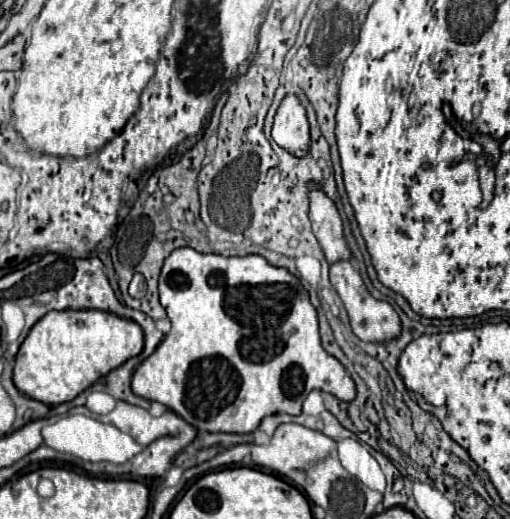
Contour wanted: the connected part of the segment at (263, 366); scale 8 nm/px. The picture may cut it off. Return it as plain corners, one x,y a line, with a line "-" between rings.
192,248
174,250
164,260
164,268
162,268
162,274
160,274
160,304
168,312
168,318
172,322
172,330
164,336
160,346
154,350
154,354
148,356
136,368
134,376
132,376
132,392
136,396
142,396
142,398
150,400
150,402
164,404
166,408
170,408
172,412
182,416
196,430
228,432
228,434
252,434
260,426
262,418
272,416
272,414
280,414
280,412
290,414
290,416
302,414
302,402
312,390
322,390
322,392
328,392
328,394
336,396
342,402
352,402
356,398
356,386
354,386
350,374
346,372
346,368
322,348
320,334
318,334
316,310
308,300
308,292
304,290
302,284
298,286
298,282
300,280
296,276
292,276
288,270
270,266
262,256
252,254
252,256
242,256
242,258
226,258
226,256
218,256
218,254
200,254

